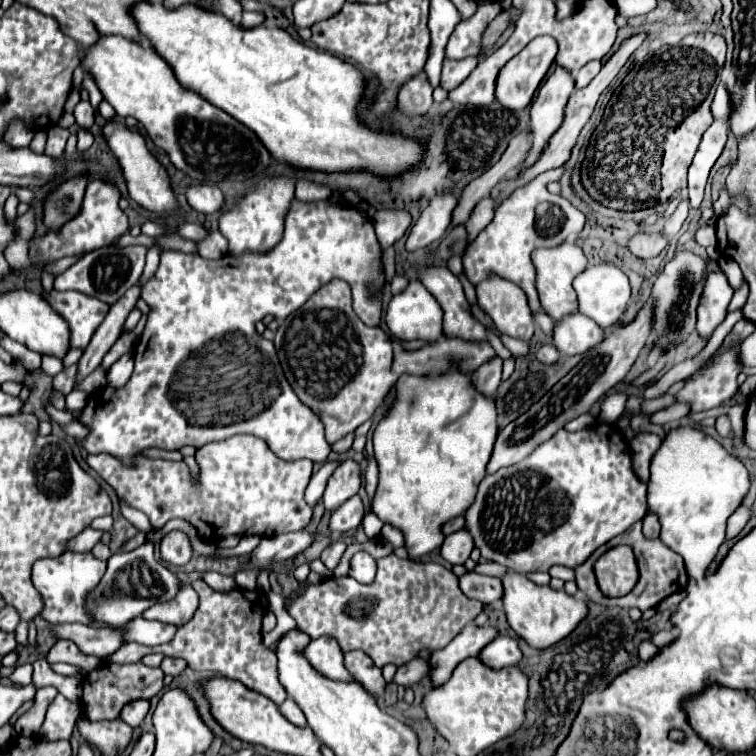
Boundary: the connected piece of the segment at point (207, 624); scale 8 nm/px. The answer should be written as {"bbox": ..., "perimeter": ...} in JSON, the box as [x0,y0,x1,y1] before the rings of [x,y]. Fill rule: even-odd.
{"bbox":[109,579,287,705],"perimeter":[[[201,579],[193,581],[191,585],[197,591],[201,603],[195,617],[187,625],[177,629],[173,641],[157,647],[125,645],[119,651],[115,651],[109,659],[115,663],[139,663],[149,653],[183,657],[195,671],[215,671],[229,679],[237,679],[247,689],[269,697],[275,705],[281,705],[287,693],[277,679],[277,655],[275,651],[263,645],[261,637],[261,621],[269,609],[265,593],[261,589],[249,591],[241,587],[231,589],[227,593],[217,593]]]}

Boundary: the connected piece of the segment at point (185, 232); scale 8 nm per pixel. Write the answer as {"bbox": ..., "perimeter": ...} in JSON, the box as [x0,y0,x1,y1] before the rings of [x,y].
{"bbox":[179,221,207,241],"perimeter":[[[185,221],[185,223],[179,225],[179,235],[185,237],[185,239],[191,239],[191,241],[201,241],[201,239],[207,235],[207,231],[203,229],[203,225]]]}

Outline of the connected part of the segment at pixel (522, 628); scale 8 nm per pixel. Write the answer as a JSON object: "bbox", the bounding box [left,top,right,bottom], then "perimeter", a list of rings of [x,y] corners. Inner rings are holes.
{"bbox":[501,571,587,649],"perimeter":[[[515,571],[505,573],[501,577],[501,583],[503,583],[503,609],[507,615],[507,623],[533,649],[547,649],[553,643],[561,641],[587,615],[587,601],[571,597],[565,591],[555,591],[549,585],[535,585],[531,579]]]}

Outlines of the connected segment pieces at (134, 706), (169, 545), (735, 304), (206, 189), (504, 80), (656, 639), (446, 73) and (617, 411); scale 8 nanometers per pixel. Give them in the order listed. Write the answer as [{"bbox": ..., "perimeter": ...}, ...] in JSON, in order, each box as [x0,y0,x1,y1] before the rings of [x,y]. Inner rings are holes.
[{"bbox":[121,699,149,729],"perimeter":[[[143,699],[131,701],[131,705],[125,705],[125,707],[123,707],[121,719],[123,719],[129,727],[137,729],[137,727],[141,725],[141,721],[145,719],[147,711],[149,711],[149,701],[143,701]]]},{"bbox":[161,531,193,565],"perimeter":[[[171,531],[161,539],[161,559],[171,565],[185,565],[193,557],[189,535],[183,531]]]},{"bbox":[727,283,749,311],"perimeter":[[[743,283],[739,289],[735,289],[735,295],[733,295],[727,311],[735,311],[735,309],[743,307],[745,301],[747,301],[747,291],[749,291],[749,285],[747,285],[747,283]]]},{"bbox":[185,183,223,213],"perimeter":[[[201,183],[187,185],[185,197],[187,197],[187,203],[199,213],[215,213],[223,205],[221,189],[211,187],[211,185],[201,185]]]},{"bbox":[497,35,557,109],"perimeter":[[[549,35],[543,37],[535,37],[521,53],[517,53],[499,73],[499,81],[497,81],[497,101],[501,105],[507,105],[507,109],[523,109],[531,103],[539,83],[543,81],[543,77],[547,75],[549,67],[553,65],[557,55],[557,41]]]},{"bbox":[652,628,679,648],"perimeter":[[[672,628],[670,630],[662,630],[652,637],[652,642],[657,647],[662,648],[673,642],[679,635],[679,630]]]},{"bbox":[441,57,477,91],"perimeter":[[[467,57],[461,61],[445,59],[443,61],[443,73],[441,73],[441,87],[445,91],[455,89],[461,81],[465,81],[469,77],[469,73],[475,69],[475,65],[477,65],[477,57]]]},{"bbox":[599,393,627,423],"perimeter":[[[613,393],[609,395],[603,405],[601,405],[601,415],[599,415],[599,421],[603,423],[613,423],[615,419],[619,419],[619,415],[623,413],[625,409],[625,401],[627,401],[627,395],[625,393]]]}]

